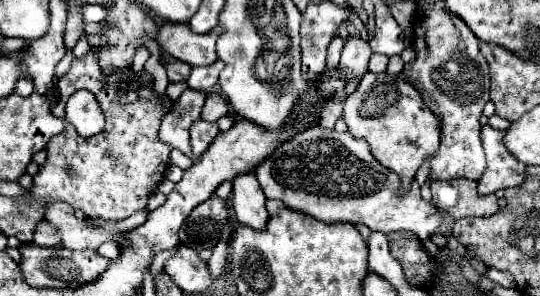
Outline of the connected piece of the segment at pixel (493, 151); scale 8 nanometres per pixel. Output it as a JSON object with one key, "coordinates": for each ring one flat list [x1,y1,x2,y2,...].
{"coordinates":[[484,125,480,137,482,137,488,165,486,165,484,175,478,179,478,193,490,195,498,189,522,185,524,183,524,163,508,155,506,147,502,145,504,131]]}

